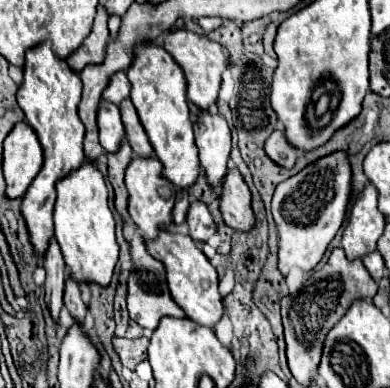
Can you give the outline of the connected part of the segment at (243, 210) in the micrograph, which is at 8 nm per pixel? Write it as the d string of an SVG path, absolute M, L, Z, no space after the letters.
M237 168L225 174L219 194L219 210L223 220L233 230L251 230L255 216L251 210L251 192Z

